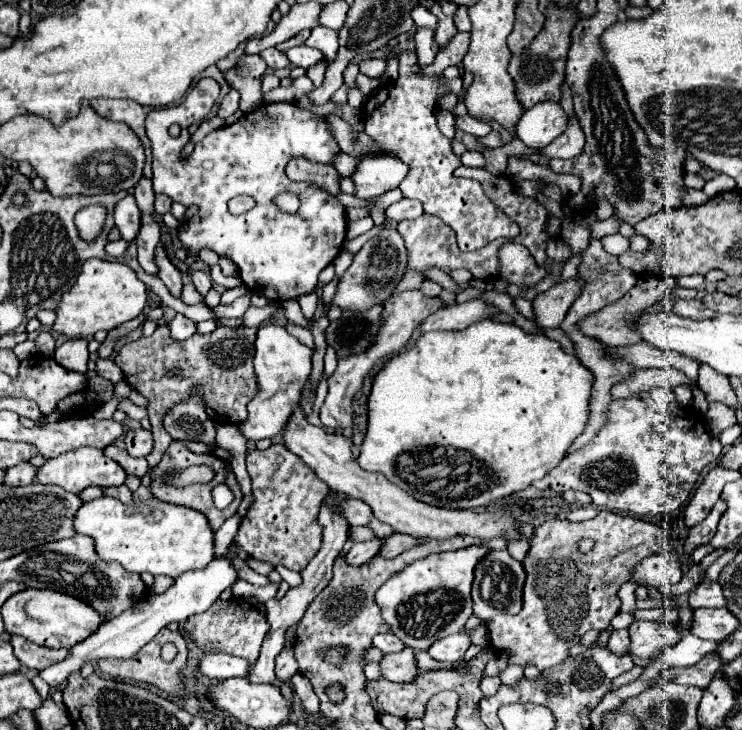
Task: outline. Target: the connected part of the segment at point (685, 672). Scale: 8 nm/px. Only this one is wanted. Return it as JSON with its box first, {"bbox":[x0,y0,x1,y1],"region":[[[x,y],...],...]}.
{"bbox":[668,654,722,688],"region":[[[710,654],[710,656],[706,656],[704,660],[700,660],[698,664],[690,666],[690,668],[674,668],[674,670],[670,670],[668,678],[676,680],[676,682],[706,688],[716,672],[722,672],[722,664],[718,660],[718,654]]]}

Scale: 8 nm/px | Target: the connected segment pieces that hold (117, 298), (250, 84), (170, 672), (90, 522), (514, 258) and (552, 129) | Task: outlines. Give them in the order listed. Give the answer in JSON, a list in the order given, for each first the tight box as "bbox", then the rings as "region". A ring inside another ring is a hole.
[{"bbox":[54,258,148,338],"region":[[[92,258],[82,266],[74,288],[62,296],[60,308],[56,310],[58,318],[54,322],[54,330],[66,338],[92,338],[98,330],[112,330],[122,322],[136,318],[146,306],[146,298],[148,290],[130,266]]]},{"bbox":[226,54,266,112],"region":[[[258,54],[244,56],[238,62],[236,70],[226,72],[226,80],[230,82],[232,88],[236,88],[240,94],[240,110],[250,112],[262,102],[262,92],[260,92],[260,78],[266,72],[266,62]]]},{"bbox":[98,628,188,696],"region":[[[162,628],[144,648],[140,648],[138,652],[138,658],[128,658],[128,660],[118,660],[118,658],[106,658],[106,660],[98,660],[98,668],[104,672],[104,674],[110,674],[112,678],[128,678],[128,680],[134,680],[136,684],[154,684],[174,696],[180,694],[180,684],[182,684],[182,678],[180,678],[180,670],[186,666],[186,654],[188,654],[188,648],[186,648],[186,640],[180,632],[172,632],[168,628]],[[166,642],[172,642],[176,644],[178,648],[178,654],[172,662],[164,662],[162,656],[160,656],[160,650]]]},{"bbox":[76,498,214,578],"region":[[[98,498],[92,502],[86,502],[84,508],[80,508],[76,516],[76,532],[78,534],[88,534],[96,542],[96,552],[100,554],[102,560],[118,562],[122,564],[128,572],[150,572],[152,576],[164,574],[170,578],[176,578],[188,570],[196,568],[206,568],[214,560],[214,530],[208,524],[208,518],[192,508],[184,506],[174,506],[156,498],[150,498],[146,502],[130,502],[122,504],[116,498]]]},{"bbox":[500,242,546,287],"region":[[[508,242],[500,248],[500,278],[510,284],[530,287],[544,278],[546,269],[539,267],[529,250],[521,244]]]},{"bbox":[516,102,568,150],"region":[[[540,102],[526,110],[516,126],[516,136],[530,148],[542,150],[566,130],[568,116],[558,102]]]}]

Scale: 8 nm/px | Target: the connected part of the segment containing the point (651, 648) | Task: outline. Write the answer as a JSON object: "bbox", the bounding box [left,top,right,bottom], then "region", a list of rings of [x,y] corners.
{"bbox":[628,620,680,658],"region":[[[634,620],[628,628],[632,640],[634,658],[654,658],[664,646],[676,646],[680,642],[680,630],[666,622],[638,622]]]}

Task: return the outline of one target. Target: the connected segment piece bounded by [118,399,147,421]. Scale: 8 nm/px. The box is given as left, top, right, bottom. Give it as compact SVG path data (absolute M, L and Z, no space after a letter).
M129 399L121 400L118 409L124 411L129 418L134 420L140 421L143 417L147 417L147 409L136 406Z

